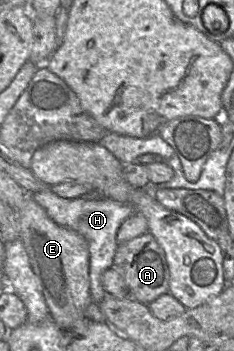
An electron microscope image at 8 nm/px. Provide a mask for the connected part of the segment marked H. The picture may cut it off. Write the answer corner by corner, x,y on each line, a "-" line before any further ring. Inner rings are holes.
51,189
35,192
31,197
46,211
47,215
59,226
71,229
82,235
89,247
89,277
92,303
85,311
88,320
104,321
98,304
105,297
106,292
101,284
104,271
113,267
114,256
118,246
117,232
122,223
136,213
130,205
110,198
94,197
88,194
79,198
63,198

